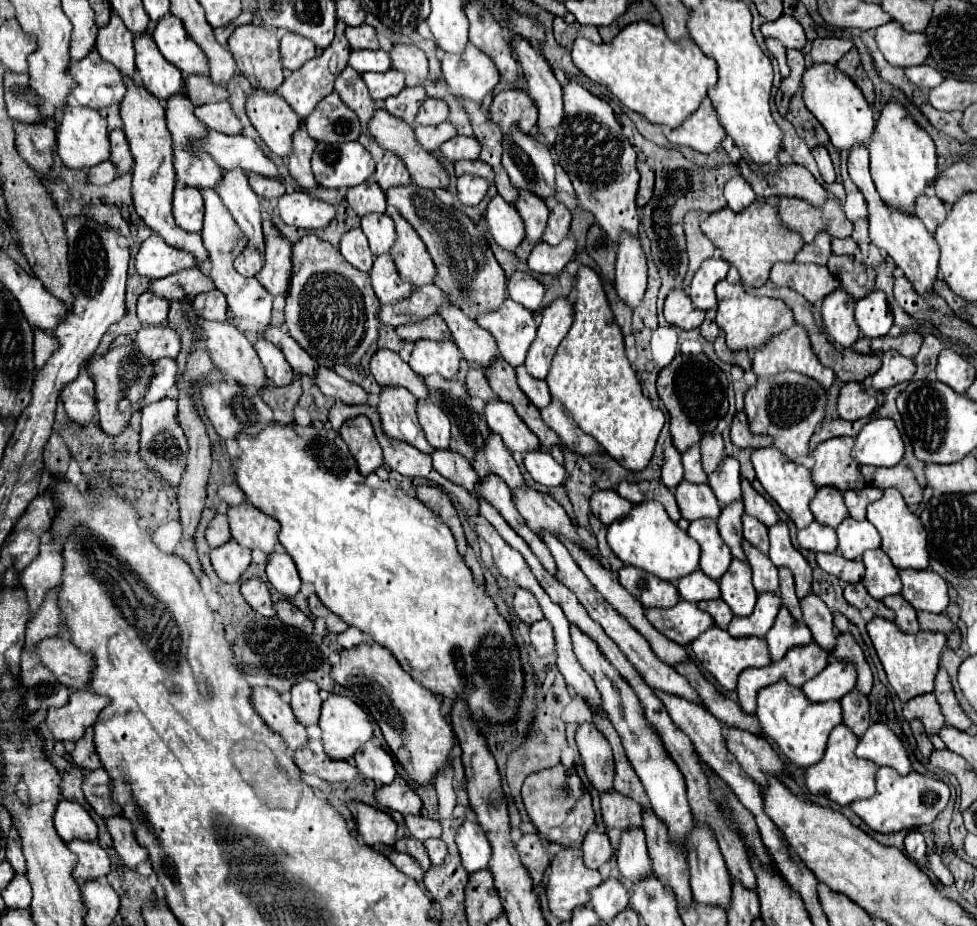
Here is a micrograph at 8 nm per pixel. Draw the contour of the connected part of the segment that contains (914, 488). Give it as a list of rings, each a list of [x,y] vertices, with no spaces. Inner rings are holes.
[[[904,462],[892,466],[892,468],[876,468],[876,466],[862,466],[860,474],[864,476],[868,486],[876,488],[896,488],[900,490],[904,502],[912,512],[916,512],[920,500],[922,500],[922,488],[918,486],[914,474],[910,468],[904,466]]]

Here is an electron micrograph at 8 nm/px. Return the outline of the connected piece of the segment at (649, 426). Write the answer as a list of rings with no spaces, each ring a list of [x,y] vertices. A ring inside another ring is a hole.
[[[580,266],[576,272],[576,290],[578,290],[578,300],[574,304],[574,324],[572,324],[570,332],[566,334],[566,338],[562,340],[562,344],[558,346],[554,360],[552,360],[552,368],[546,378],[550,396],[560,400],[564,410],[580,426],[580,430],[594,436],[618,464],[622,464],[626,470],[632,470],[632,472],[644,470],[648,466],[648,462],[652,460],[654,446],[656,446],[658,434],[660,434],[666,418],[664,418],[662,410],[654,408],[652,402],[642,394],[640,382],[638,382],[630,362],[626,360],[624,336],[622,336],[618,324],[614,322],[614,316],[612,316],[612,310],[606,300],[598,274],[594,270],[590,270],[588,266]]]

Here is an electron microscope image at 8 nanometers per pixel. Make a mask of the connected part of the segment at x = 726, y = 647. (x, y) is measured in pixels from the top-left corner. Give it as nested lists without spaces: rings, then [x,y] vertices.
[[[712,626],[704,634],[700,634],[692,642],[692,650],[694,650],[696,658],[700,660],[700,664],[728,692],[730,690],[736,690],[736,680],[738,680],[738,676],[740,676],[742,670],[746,670],[746,668],[760,668],[760,666],[766,666],[770,662],[770,656],[768,656],[768,648],[766,648],[766,640],[764,638],[732,638],[726,630],[720,630],[716,626]]]

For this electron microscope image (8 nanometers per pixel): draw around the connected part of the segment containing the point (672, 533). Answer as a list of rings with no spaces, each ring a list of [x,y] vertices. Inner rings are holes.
[[[656,502],[636,504],[628,516],[612,522],[612,526],[608,528],[608,544],[612,552],[626,566],[646,570],[668,582],[676,582],[692,574],[692,570],[698,568],[698,560],[700,560],[700,546],[672,520],[668,520],[664,506]]]

